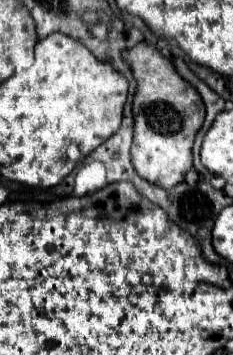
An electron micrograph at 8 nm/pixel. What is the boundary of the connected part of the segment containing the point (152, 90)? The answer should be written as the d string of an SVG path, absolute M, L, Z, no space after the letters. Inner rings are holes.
M138 43L132 49L122 51L124 61L134 73L134 141L130 147L132 165L136 173L152 185L172 189L184 179L184 173L192 167L192 143L194 135L204 121L204 103L192 85L184 81L174 65L162 57L160 51L146 43ZM194 105L194 111L192 111Z

